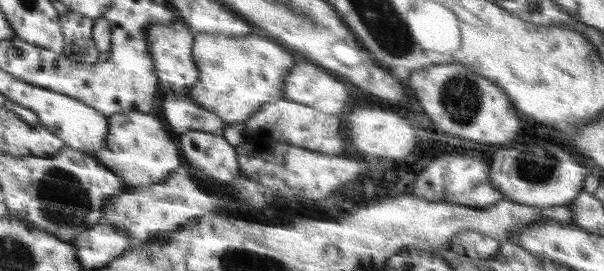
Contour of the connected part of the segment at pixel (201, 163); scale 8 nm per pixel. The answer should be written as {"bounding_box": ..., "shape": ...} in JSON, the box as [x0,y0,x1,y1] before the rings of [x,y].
{"bounding_box":[177,130,240,186],"shape":[[[191,130],[186,134],[177,136],[180,150],[188,168],[193,168],[197,174],[206,174],[209,179],[215,180],[220,186],[232,186],[235,178],[238,178],[240,168],[237,161],[236,148],[229,145],[220,134],[207,133],[199,130]]]}

